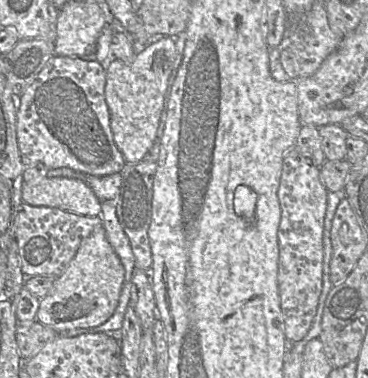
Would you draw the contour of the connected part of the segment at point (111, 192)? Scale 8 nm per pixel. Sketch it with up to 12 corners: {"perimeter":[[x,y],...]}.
{"perimeter":[[68,167],[51,169],[47,177],[80,180],[101,202],[116,199],[121,173],[92,176]]}

